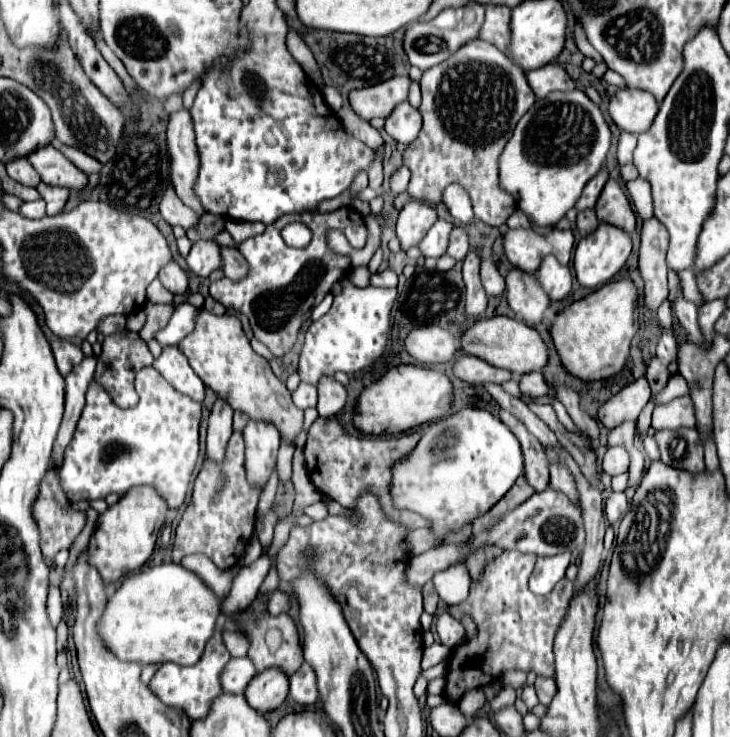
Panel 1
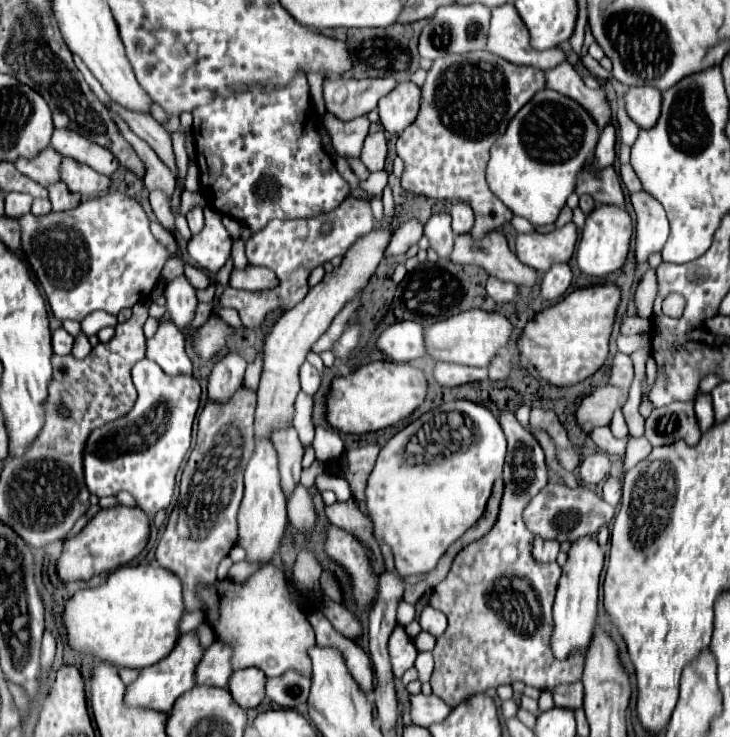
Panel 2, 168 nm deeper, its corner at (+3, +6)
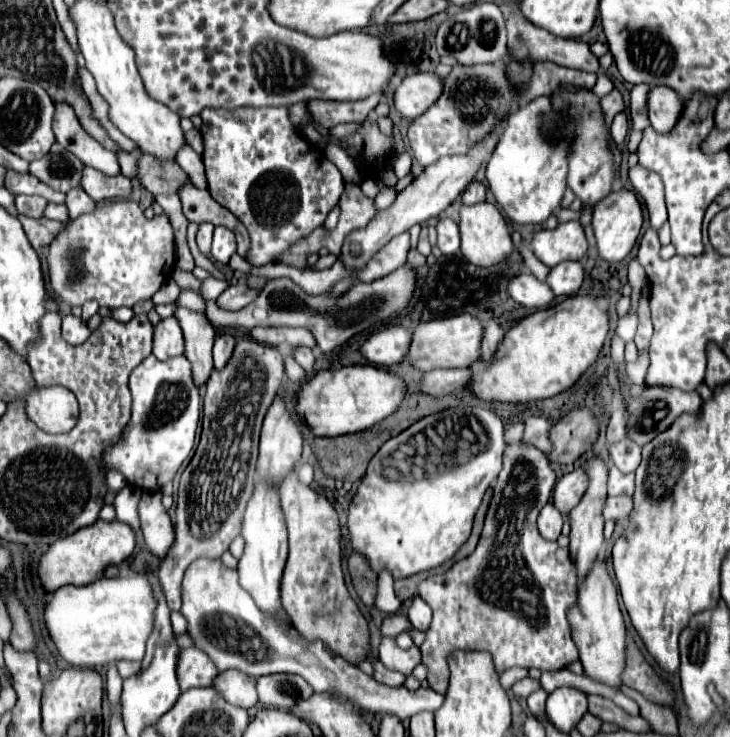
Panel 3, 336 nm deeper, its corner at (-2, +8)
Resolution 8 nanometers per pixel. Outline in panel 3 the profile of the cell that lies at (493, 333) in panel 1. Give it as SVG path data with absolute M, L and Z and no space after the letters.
M469 313L419 323L413 331L407 361L421 371L431 371L439 367L471 367L481 359L481 339L483 339L483 325L477 317Z

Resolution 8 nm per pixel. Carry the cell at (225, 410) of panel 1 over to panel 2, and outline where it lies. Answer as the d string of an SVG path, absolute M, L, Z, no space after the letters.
M226 353L220 357L208 375L208 397L214 401L228 401L242 385L246 365L246 359L238 353Z

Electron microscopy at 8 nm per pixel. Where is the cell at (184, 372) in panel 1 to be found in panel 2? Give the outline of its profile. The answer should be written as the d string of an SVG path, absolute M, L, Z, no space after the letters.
M162 321L156 335L148 339L146 357L162 367L168 375L182 375L192 371L192 363L184 351L186 337L184 333L170 321Z

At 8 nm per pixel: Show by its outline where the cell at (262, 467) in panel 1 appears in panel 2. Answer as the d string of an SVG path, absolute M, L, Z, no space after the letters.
M256 439L254 455L244 471L244 499L238 511L238 545L246 551L246 561L258 565L270 563L270 559L278 553L286 523L286 499L280 489L274 445L268 439Z

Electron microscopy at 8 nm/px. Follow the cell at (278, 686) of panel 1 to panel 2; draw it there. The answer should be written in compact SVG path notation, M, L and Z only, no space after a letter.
M254 667L238 669L228 679L228 691L242 709L250 709L262 703L264 683L266 683L266 675L262 671Z

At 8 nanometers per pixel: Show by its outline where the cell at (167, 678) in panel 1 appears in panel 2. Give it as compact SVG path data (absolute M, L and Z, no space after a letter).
M194 631L184 633L178 637L178 643L174 645L174 651L166 655L166 659L160 659L158 663L144 667L138 675L138 679L130 685L126 685L126 695L124 703L130 707L146 707L146 709L156 709L162 713L168 713L176 699L186 693L188 689L194 687L194 669L202 657L204 649L198 643L198 637Z

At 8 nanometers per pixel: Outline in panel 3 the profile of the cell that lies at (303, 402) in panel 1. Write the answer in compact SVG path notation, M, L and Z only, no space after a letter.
M299 347L299 349L295 349L295 361L307 371L309 377L315 375L315 369L313 369L313 365L315 365L315 355L313 355L313 351L311 351L309 347Z

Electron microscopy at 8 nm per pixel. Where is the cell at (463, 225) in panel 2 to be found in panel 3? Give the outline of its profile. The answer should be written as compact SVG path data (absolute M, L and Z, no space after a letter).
M471 183L463 195L461 195L461 205L477 205L485 201L485 187L481 183Z

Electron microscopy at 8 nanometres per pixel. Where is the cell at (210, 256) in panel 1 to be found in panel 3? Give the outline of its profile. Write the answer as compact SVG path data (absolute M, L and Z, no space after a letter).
M215 227L213 245L211 245L211 259L221 265L227 265L231 255L235 253L235 235L227 227Z

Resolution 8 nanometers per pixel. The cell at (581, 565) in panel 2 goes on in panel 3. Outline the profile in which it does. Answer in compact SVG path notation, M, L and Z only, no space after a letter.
M589 459L585 463L587 471L591 473L591 485L587 489L587 493L583 495L581 503L571 509L569 517L571 517L571 543L569 543L569 553L571 553L571 561L577 569L577 577L579 583L583 583L583 579L587 577L587 573L591 571L591 567L595 565L595 561L599 561L603 557L603 517L599 517L599 505L603 505L603 497L607 495L607 465L599 459Z

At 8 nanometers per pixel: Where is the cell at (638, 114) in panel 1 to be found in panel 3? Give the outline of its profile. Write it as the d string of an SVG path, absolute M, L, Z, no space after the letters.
M653 87L647 99L647 111L651 127L659 133L667 133L673 129L679 119L679 109L683 109L683 99L673 89Z

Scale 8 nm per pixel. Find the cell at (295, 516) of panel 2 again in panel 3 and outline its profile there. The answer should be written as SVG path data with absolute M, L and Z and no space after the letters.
M367 647L367 661L373 663L373 677L383 683L383 685L389 685L389 687L399 687L405 683L405 675L399 673L399 671L391 671L387 669L385 665L381 665L381 661L377 661L371 653L371 647Z

